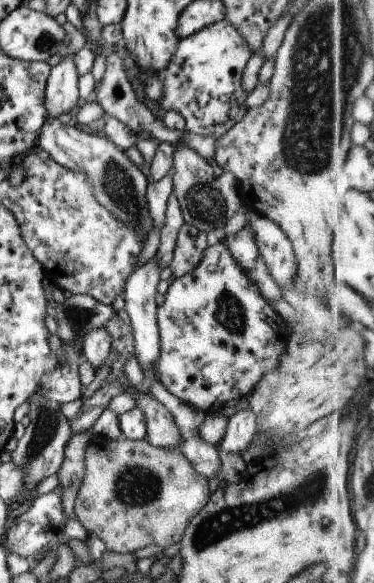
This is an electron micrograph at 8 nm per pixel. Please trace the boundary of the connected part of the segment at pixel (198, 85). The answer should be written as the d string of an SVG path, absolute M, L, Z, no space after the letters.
M223 19L205 26L180 40L173 60L161 74L163 98L158 101L164 112L176 110L185 119L185 130L191 134L223 136L245 116L249 92L242 87L242 76L252 56L247 40L231 22Z

